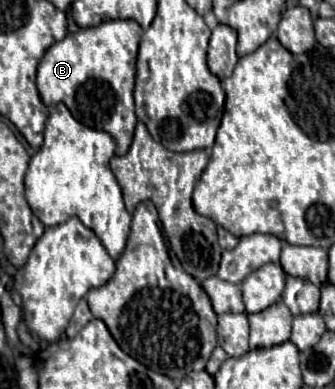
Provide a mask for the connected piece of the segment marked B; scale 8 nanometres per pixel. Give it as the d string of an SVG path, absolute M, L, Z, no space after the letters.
M106 21L96 27L86 27L76 33L66 35L62 41L54 43L42 57L38 65L38 77L36 87L42 97L42 103L46 107L64 103L74 119L84 123L86 127L106 131L116 139L116 155L126 155L136 127L136 114L134 97L134 75L136 75L136 55L138 55L138 43L142 37L142 27L136 21Z

